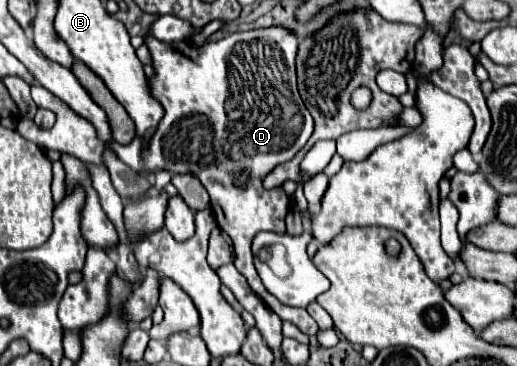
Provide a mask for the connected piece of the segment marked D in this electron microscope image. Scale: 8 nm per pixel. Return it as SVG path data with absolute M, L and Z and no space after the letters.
M268 27L232 33L214 43L206 41L202 47L188 43L182 47L182 43L178 43L178 51L174 43L164 43L152 35L148 35L144 43L150 49L156 69L156 77L150 85L166 111L148 149L142 149L142 141L138 139L130 145L120 145L113 140L103 143L90 121L80 115L74 117L64 101L42 85L32 87L32 99L38 107L56 113L54 129L38 129L32 121L20 121L16 129L26 139L46 145L46 149L74 155L84 163L104 165L104 151L109 148L122 163L138 173L148 175L158 169L194 173L208 189L216 223L234 243L234 265L246 277L254 293L280 319L294 323L306 335L316 335L318 325L306 309L290 309L276 301L276 297L270 297L262 281L258 281L250 251L252 239L260 229L286 233L284 217L290 209L290 197L276 187L266 191L262 181L276 165L294 157L314 131L312 115L304 107L296 87L296 37L282 27Z

